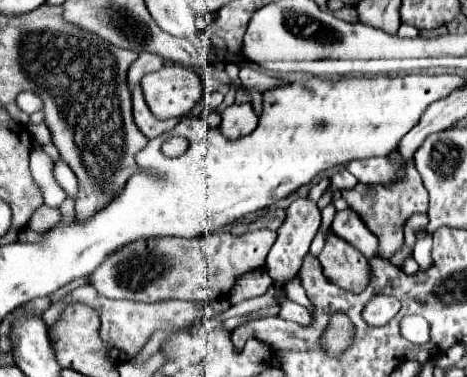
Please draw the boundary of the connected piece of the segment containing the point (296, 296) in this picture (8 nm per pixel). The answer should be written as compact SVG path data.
M298 278L290 280L290 282L284 286L284 290L286 290L286 294L288 294L288 298L290 298L292 302L296 302L296 304L304 306L304 308L310 312L310 316L314 314L314 306L312 306L312 302L306 298L304 288L300 286L300 280L298 280Z

